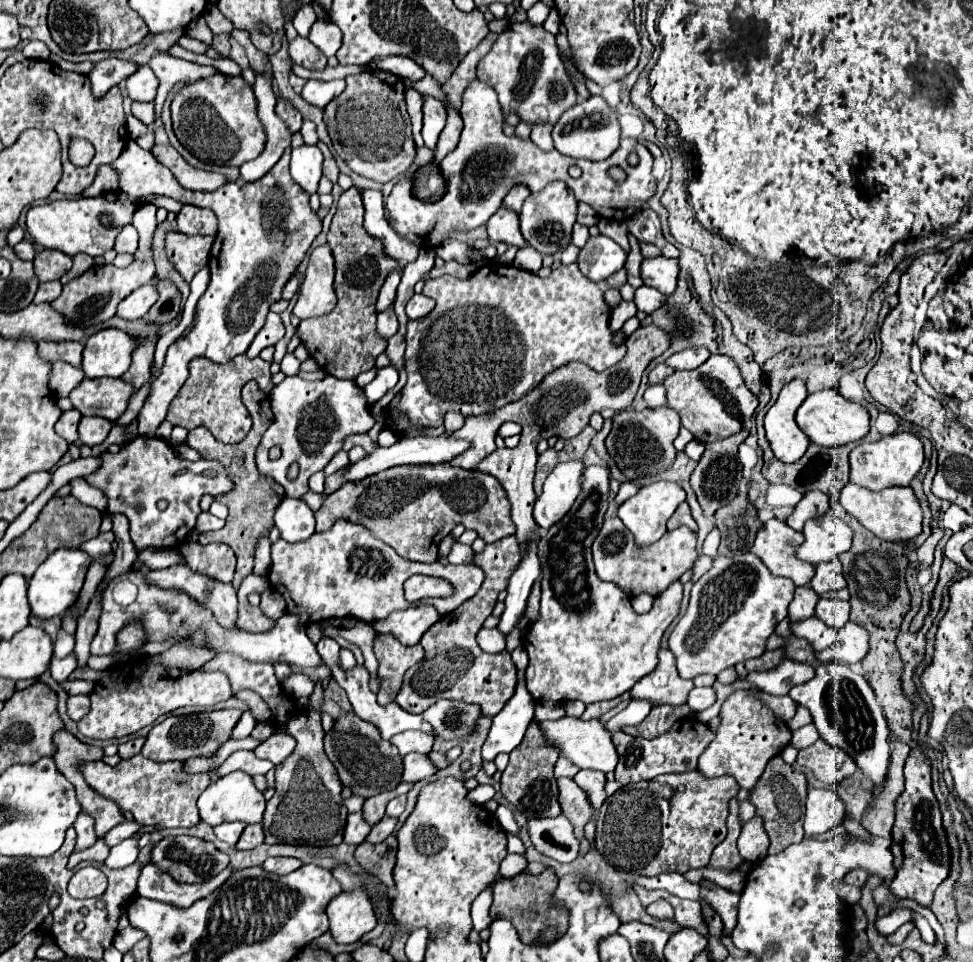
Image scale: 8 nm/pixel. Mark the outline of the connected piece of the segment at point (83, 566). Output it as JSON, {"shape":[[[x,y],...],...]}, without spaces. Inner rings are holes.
{"shape":[[[58,548],[58,552],[52,552],[28,584],[28,604],[32,614],[38,618],[54,618],[64,614],[64,610],[70,608],[78,598],[88,566],[90,558],[80,548]]]}

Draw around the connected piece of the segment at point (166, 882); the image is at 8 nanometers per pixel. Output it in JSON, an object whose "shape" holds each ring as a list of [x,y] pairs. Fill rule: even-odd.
{"shape":[[[146,864],[138,878],[138,894],[160,900],[160,902],[174,904],[178,908],[186,908],[186,906],[192,906],[196,900],[212,894],[218,886],[222,886],[232,876],[232,872],[234,870],[228,866],[222,874],[210,878],[208,882],[180,884],[170,874],[156,868],[154,864]]]}

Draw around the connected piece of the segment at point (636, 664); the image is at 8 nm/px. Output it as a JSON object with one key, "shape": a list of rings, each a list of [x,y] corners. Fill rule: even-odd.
{"shape":[[[588,466],[582,476],[582,492],[576,498],[572,510],[538,540],[538,558],[542,566],[540,616],[532,624],[524,642],[524,648],[530,658],[530,664],[526,668],[526,686],[536,702],[552,700],[556,704],[564,704],[568,700],[582,700],[584,704],[592,704],[600,700],[612,700],[628,692],[642,676],[654,672],[654,666],[658,666],[658,650],[662,636],[680,612],[680,580],[674,580],[662,594],[656,596],[650,612],[636,614],[630,606],[630,598],[616,584],[602,582],[596,576],[590,546],[602,528],[604,512],[608,508],[608,480],[608,468]]]}

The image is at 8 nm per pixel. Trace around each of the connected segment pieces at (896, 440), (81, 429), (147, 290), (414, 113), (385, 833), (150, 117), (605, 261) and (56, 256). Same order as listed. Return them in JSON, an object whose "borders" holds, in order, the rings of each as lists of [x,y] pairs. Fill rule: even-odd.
{"borders":[[[[890,434],[870,444],[858,444],[850,452],[850,480],[858,486],[864,486],[868,490],[884,490],[888,486],[908,486],[910,480],[918,474],[920,466],[924,462],[924,450],[922,442],[910,434]]],[[[84,416],[80,420],[80,426],[78,426],[78,434],[80,434],[80,440],[82,444],[86,446],[98,446],[106,440],[108,432],[112,428],[112,422],[106,420],[106,418],[98,418],[98,416]]],[[[152,280],[150,284],[134,290],[130,296],[126,296],[120,304],[118,304],[118,316],[124,318],[124,320],[140,320],[148,314],[148,308],[158,300],[158,292],[154,288],[154,282]]],[[[406,90],[406,104],[408,104],[408,114],[412,118],[412,132],[414,132],[414,142],[418,148],[424,146],[420,130],[422,130],[422,104],[424,104],[424,94],[416,90]]],[[[384,816],[378,824],[374,824],[372,826],[372,830],[370,830],[370,834],[368,834],[368,842],[372,842],[372,844],[378,844],[378,842],[384,842],[392,832],[394,832],[394,828],[396,828],[396,818],[388,818],[388,816]]],[[[132,102],[132,114],[142,120],[146,126],[150,126],[156,116],[154,116],[154,102]]],[[[602,234],[590,238],[578,256],[580,272],[594,282],[612,276],[614,272],[624,268],[624,262],[626,262],[626,252],[612,238]]],[[[42,250],[34,258],[34,268],[40,282],[60,280],[60,276],[72,268],[72,258],[60,250]]]]}

